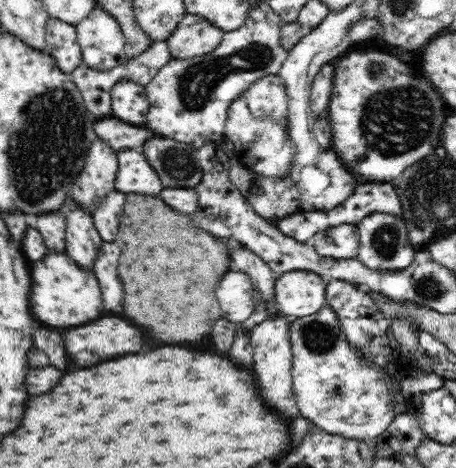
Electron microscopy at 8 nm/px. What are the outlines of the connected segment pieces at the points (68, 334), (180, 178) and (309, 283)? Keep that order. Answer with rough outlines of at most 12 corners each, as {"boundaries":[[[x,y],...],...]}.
{"boundaries":[[[106,316],[64,332],[66,356],[92,366],[138,352],[142,332]],[[166,137],[140,148],[165,188],[202,180],[197,149]],[[294,271],[276,279],[284,316],[302,318],[326,305],[327,279]]]}

